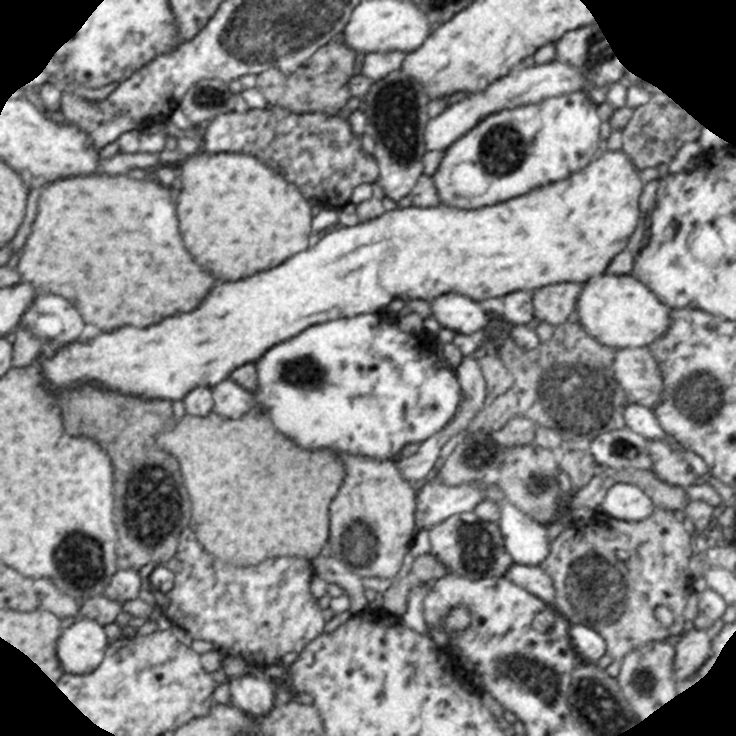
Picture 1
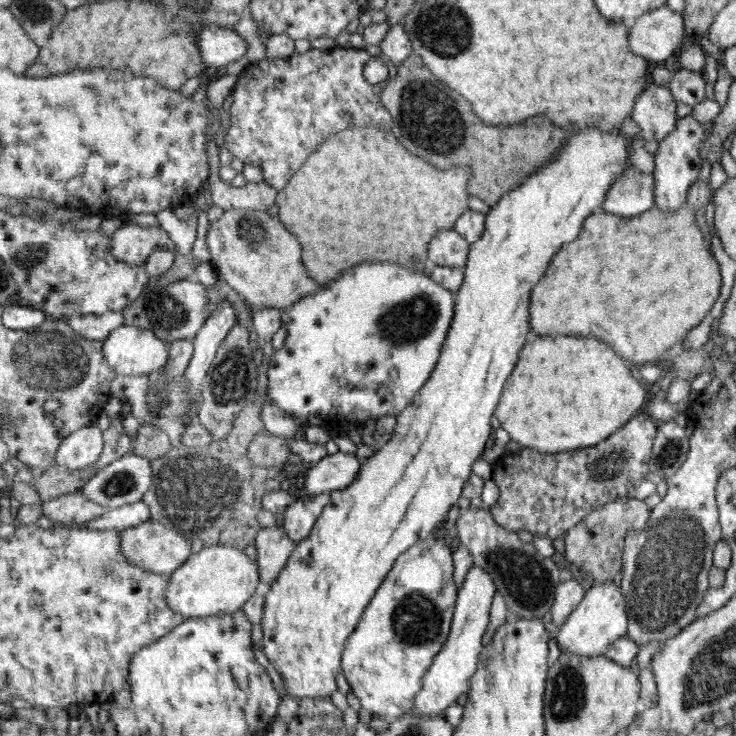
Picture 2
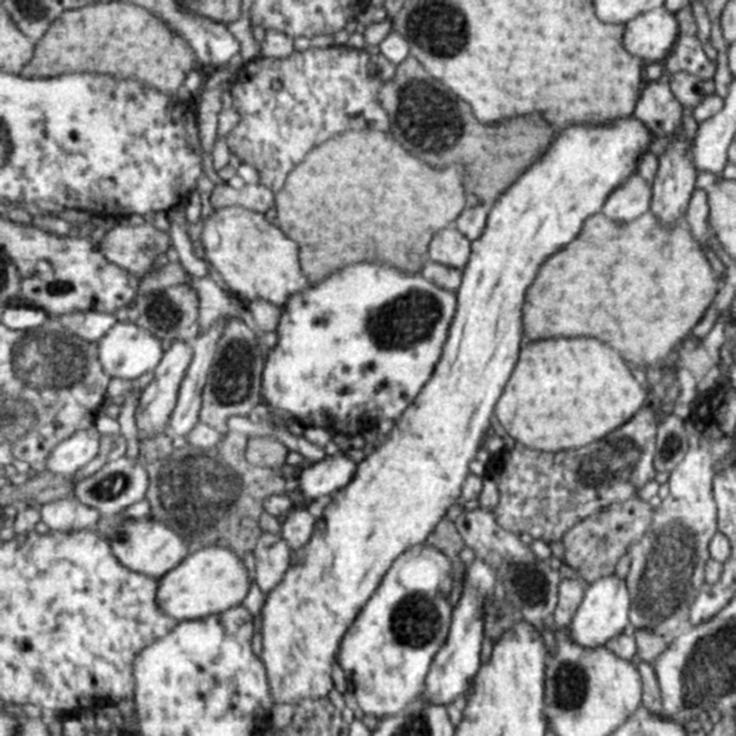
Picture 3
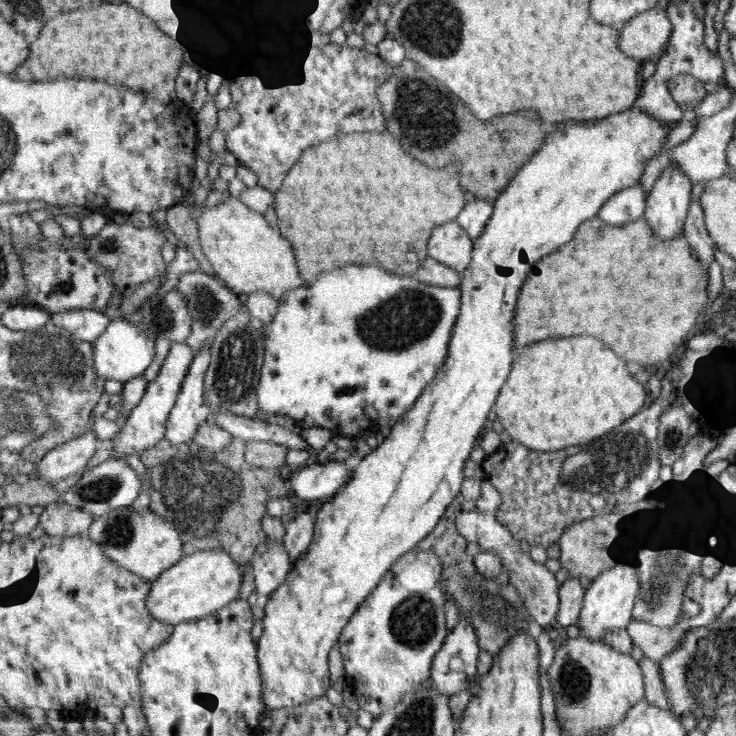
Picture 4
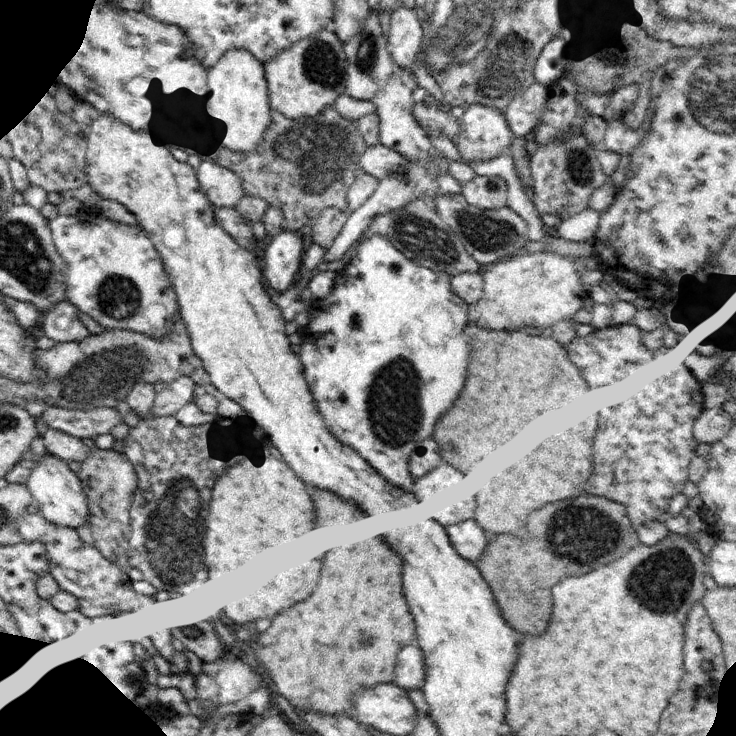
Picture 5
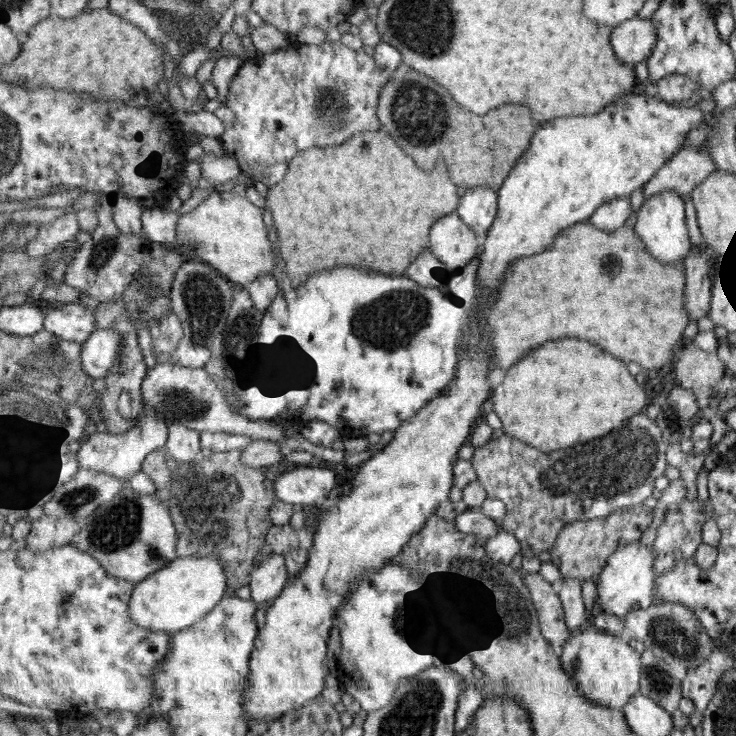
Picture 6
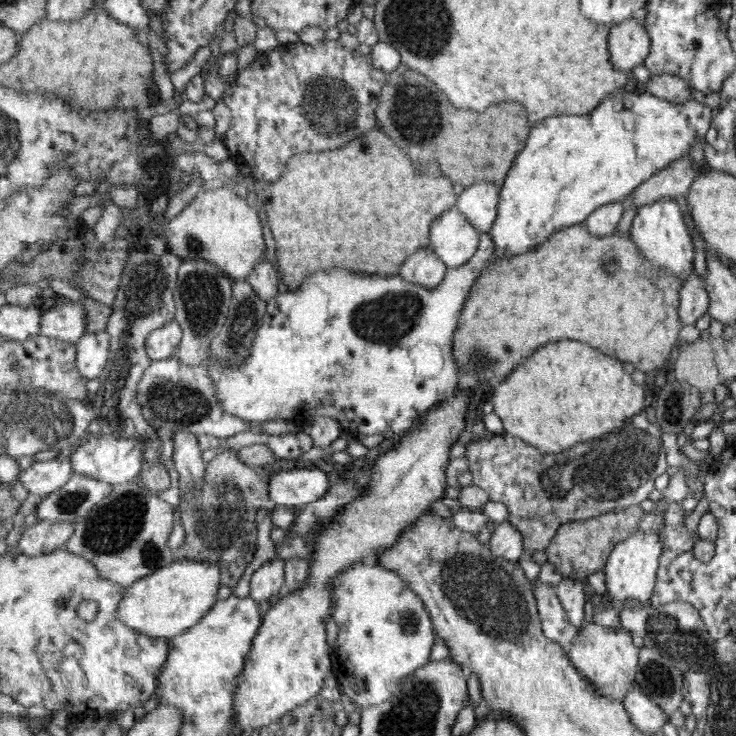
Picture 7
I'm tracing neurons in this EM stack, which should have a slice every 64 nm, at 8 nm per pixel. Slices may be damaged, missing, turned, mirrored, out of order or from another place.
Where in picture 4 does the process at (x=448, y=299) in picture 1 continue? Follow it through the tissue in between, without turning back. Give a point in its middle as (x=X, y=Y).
(x=325, y=481)

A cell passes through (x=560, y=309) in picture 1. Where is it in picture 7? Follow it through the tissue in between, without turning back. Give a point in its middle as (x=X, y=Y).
(x=270, y=580)

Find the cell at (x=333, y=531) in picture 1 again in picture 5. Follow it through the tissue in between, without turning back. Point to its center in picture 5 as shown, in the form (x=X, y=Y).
(x=535, y=290)

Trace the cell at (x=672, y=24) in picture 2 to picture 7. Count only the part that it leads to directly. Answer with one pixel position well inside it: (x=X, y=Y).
(x=631, y=44)

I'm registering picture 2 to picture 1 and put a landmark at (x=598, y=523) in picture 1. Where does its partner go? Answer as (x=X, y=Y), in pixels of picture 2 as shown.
(x=94, y=411)

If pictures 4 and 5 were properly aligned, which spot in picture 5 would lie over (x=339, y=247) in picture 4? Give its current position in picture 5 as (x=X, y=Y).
(x=484, y=382)

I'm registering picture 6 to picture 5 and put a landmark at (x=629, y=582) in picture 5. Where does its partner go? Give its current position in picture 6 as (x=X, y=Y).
(x=443, y=55)

